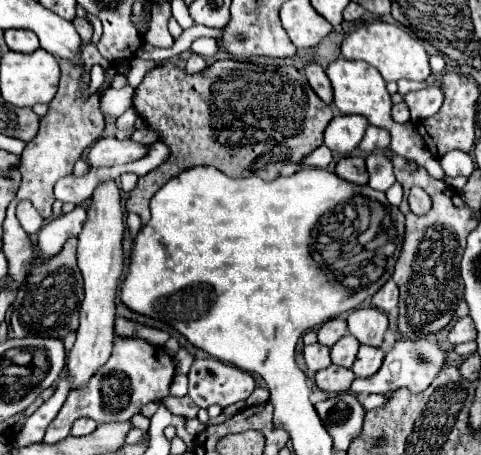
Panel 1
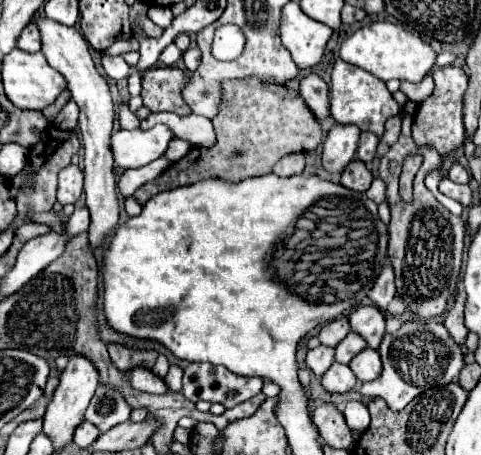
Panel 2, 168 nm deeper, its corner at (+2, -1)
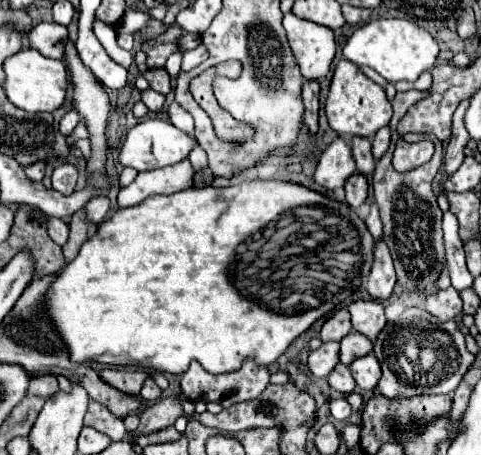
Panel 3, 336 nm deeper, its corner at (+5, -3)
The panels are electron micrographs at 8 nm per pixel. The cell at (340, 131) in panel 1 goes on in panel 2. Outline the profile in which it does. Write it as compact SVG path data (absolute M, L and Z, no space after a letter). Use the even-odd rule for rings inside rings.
M334 125L328 131L322 151L322 165L328 173L342 173L358 149L360 129L354 125Z

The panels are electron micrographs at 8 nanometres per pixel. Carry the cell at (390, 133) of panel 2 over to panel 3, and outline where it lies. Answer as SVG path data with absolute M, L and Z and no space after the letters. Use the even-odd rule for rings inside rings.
M381 127L375 137L373 137L373 155L379 159L387 149L389 149L389 143L391 143L391 127Z

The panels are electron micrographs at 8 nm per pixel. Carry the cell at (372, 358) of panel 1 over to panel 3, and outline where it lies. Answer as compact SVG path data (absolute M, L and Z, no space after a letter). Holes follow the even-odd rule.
M373 353L355 359L349 367L351 367L353 379L357 381L357 385L363 391L373 391L375 389L379 377L381 377L381 367L379 367L379 361L375 359Z

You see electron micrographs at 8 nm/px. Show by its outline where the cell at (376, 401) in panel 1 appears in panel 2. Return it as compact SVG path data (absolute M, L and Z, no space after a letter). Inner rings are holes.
M348 401L342 413L351 430L362 433L369 427L370 414L361 401Z

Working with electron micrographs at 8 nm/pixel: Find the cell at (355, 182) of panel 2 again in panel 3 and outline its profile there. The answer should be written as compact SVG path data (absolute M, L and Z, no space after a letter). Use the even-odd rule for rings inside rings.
M353 173L345 183L345 199L351 207L359 207L367 199L367 179L361 173Z

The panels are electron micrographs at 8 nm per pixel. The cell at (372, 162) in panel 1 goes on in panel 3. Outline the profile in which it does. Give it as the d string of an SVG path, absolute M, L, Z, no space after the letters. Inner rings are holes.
M373 203L371 205L371 211L369 211L369 215L367 215L367 219L365 219L365 223L367 223L367 229L371 231L371 235L375 237L375 241L383 235L383 231L381 231L381 219L379 219L379 209L377 209L377 205Z

